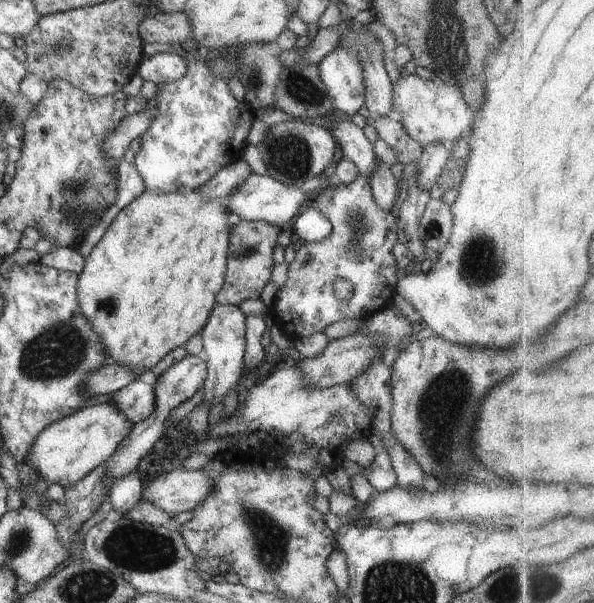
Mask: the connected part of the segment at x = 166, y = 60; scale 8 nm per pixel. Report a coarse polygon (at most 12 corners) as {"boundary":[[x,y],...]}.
{"boundary":[[180,54],[144,56],[137,74],[158,86],[185,75],[187,64]]}

